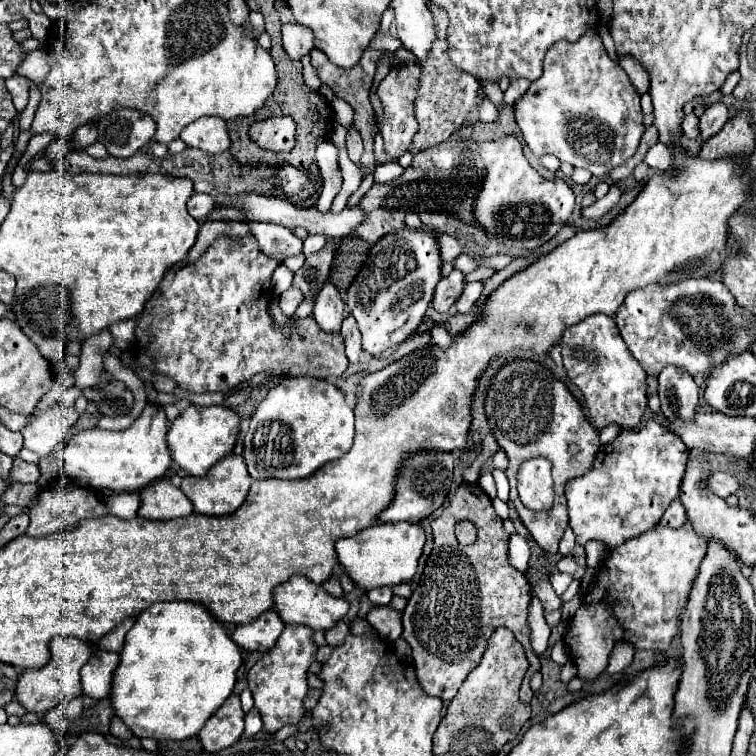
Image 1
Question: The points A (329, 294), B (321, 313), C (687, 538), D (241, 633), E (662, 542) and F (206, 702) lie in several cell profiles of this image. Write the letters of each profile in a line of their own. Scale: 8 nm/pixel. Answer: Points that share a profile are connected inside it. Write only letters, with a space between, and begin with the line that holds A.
A B
C E
D
F

